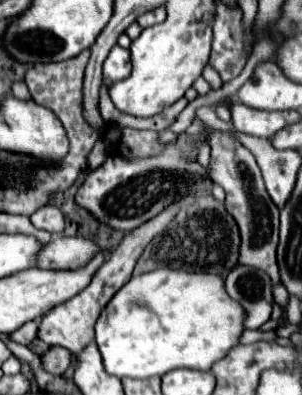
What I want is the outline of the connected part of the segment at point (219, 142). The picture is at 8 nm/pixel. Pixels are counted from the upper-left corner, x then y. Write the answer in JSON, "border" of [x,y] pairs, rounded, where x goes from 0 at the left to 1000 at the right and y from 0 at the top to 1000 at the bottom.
{"border":[[[768,332],[695,337],[695,448],[748,484],[748,534],[781,554],[795,580],[795,666],[874,681],[901,716],[927,716],[914,620],[921,620],[921,524],[901,514],[841,392],[788,357]]]}

